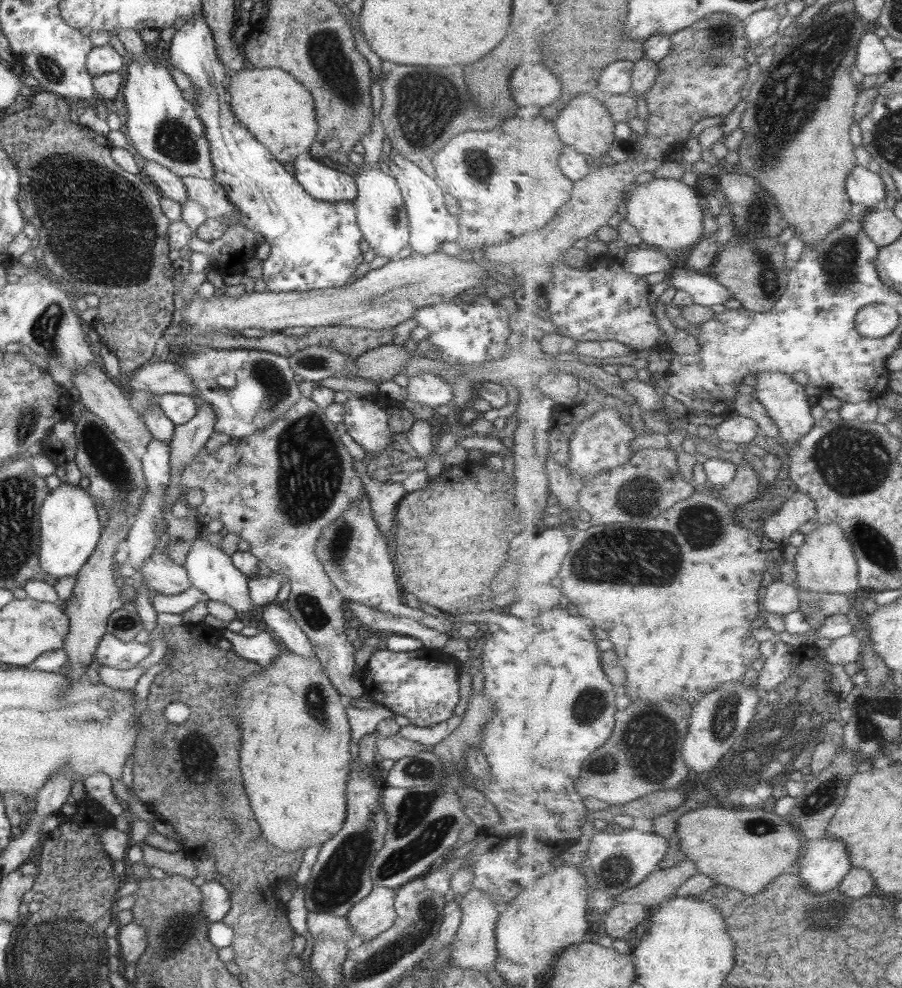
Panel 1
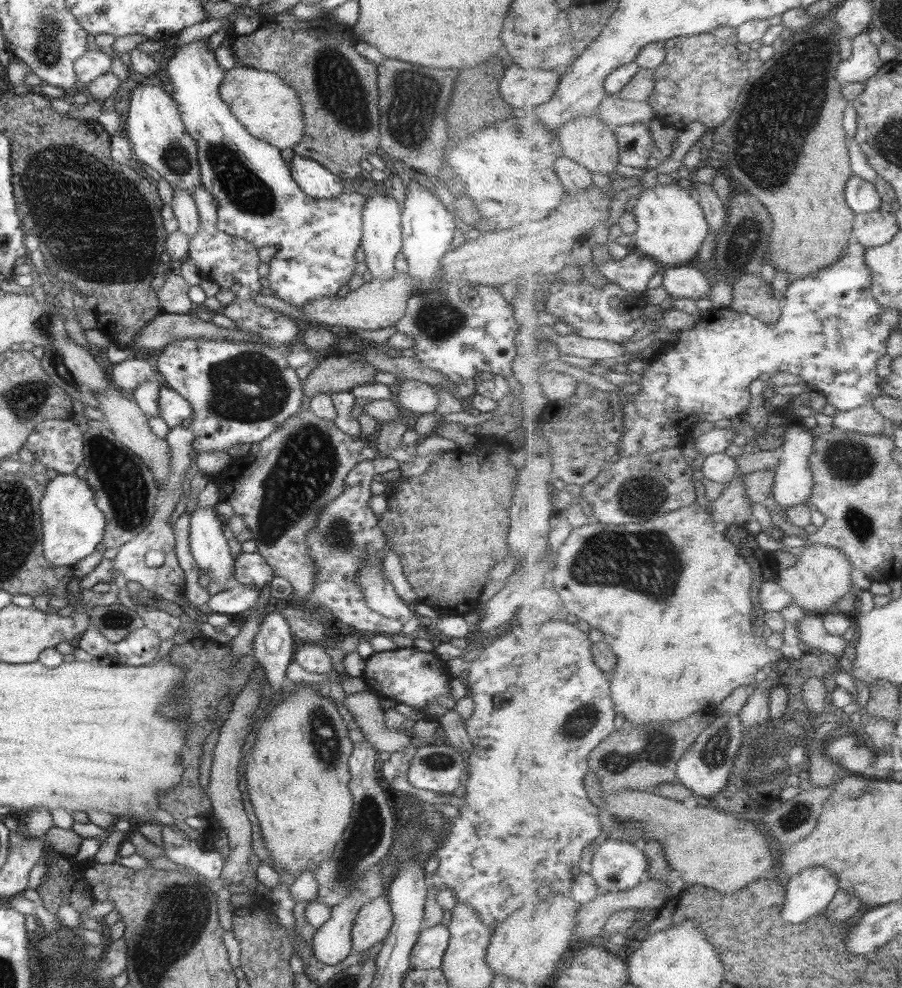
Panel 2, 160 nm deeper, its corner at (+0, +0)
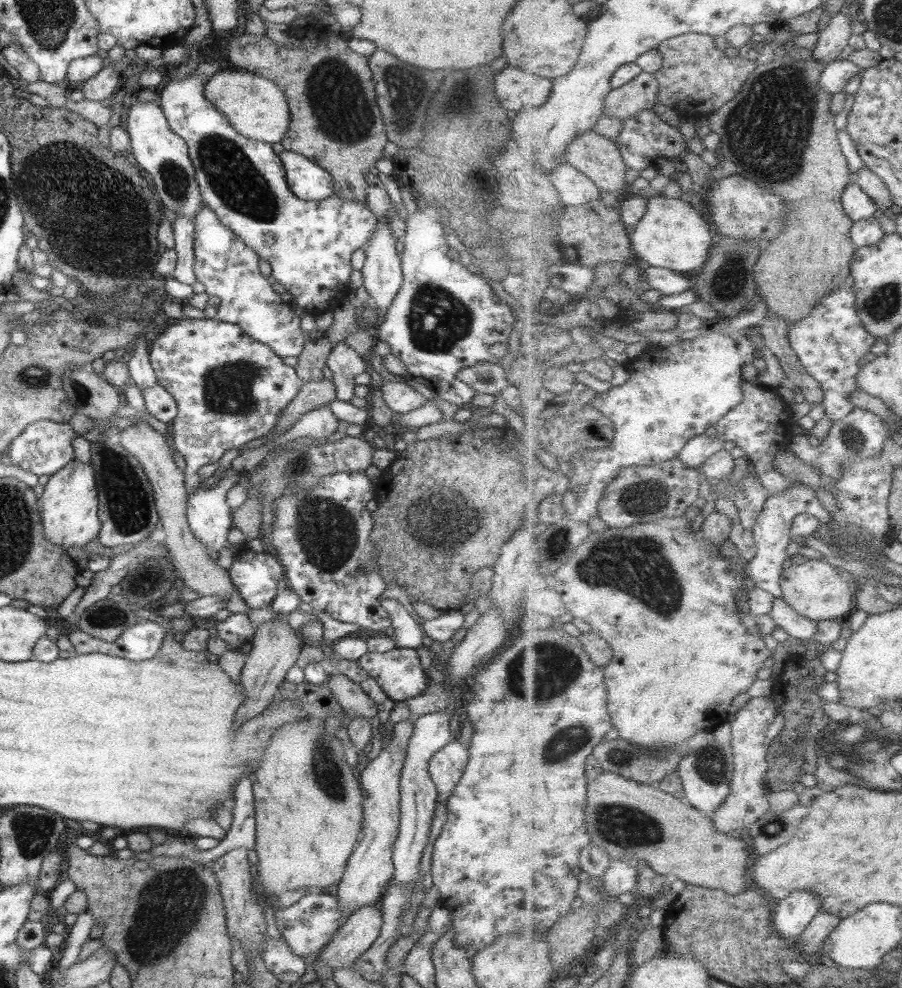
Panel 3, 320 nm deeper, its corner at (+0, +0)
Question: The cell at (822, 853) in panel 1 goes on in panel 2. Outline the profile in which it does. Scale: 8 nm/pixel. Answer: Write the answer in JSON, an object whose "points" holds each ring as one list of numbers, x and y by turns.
{"points":[[821,866,806,868,787,882,782,917,791,924,807,922,816,914,826,912,839,891,840,884,832,870]]}

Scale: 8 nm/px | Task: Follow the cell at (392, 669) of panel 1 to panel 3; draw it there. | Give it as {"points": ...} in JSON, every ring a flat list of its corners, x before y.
{"points":[[416,649,367,651,356,662,359,668,375,680,385,697,392,702,415,698,427,686]]}

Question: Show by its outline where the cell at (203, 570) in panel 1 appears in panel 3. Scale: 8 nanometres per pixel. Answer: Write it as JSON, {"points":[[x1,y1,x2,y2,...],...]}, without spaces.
{"points":[[231,468,219,479,215,487,205,488,205,486,197,485,193,492,186,495,186,519,189,523,191,532,205,546,205,550,209,549,219,554,223,546,227,543,226,536,232,526,232,511,225,503,225,494,238,481,241,474]]}

